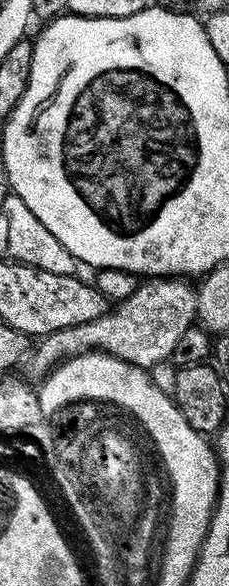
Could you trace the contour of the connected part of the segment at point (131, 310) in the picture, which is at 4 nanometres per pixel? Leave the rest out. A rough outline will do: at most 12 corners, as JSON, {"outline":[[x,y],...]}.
{"outline":[[150,278],[103,317],[44,336],[44,380],[88,351],[148,369],[194,326],[197,288]]}

